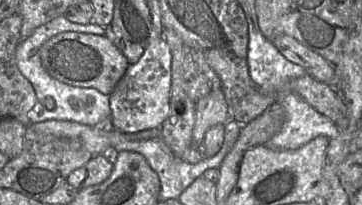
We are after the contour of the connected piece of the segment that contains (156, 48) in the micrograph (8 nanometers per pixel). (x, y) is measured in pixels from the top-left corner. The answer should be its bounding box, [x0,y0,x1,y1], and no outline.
[109,37,171,133]

